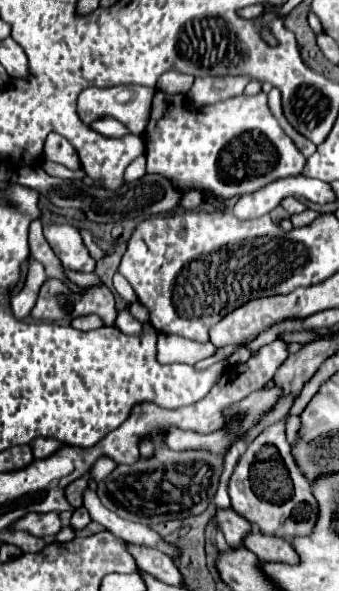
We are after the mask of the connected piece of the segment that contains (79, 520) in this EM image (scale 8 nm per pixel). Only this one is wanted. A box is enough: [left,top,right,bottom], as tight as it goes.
[70,507,90,529]

